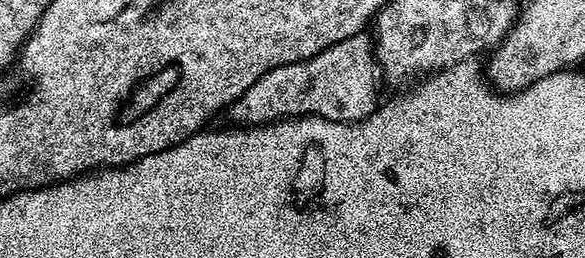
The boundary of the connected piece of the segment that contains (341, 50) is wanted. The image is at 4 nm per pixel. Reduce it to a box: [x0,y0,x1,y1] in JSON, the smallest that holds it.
[228,32,379,128]

